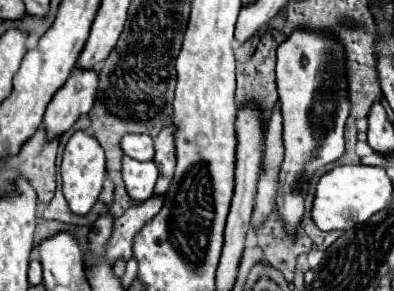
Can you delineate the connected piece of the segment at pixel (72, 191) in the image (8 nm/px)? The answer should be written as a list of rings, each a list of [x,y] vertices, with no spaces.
[[[75,131],[69,139],[63,161],[61,161],[61,177],[63,177],[63,195],[75,215],[87,215],[95,205],[103,181],[105,181],[105,153],[103,147],[85,131]]]

